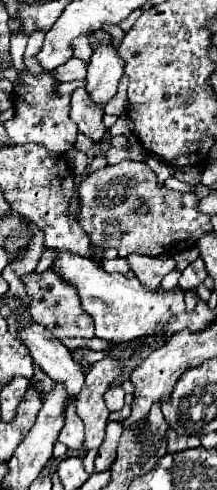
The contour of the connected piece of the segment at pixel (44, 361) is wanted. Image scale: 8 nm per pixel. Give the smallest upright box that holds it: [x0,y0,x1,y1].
[23,322,85,398]

